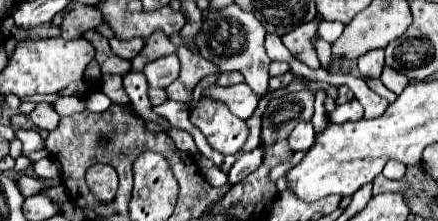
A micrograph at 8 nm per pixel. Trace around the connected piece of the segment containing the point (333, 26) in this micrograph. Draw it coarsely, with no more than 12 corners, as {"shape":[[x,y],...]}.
{"shape":[[321,21],[317,35],[325,41],[339,39],[345,25]]}

